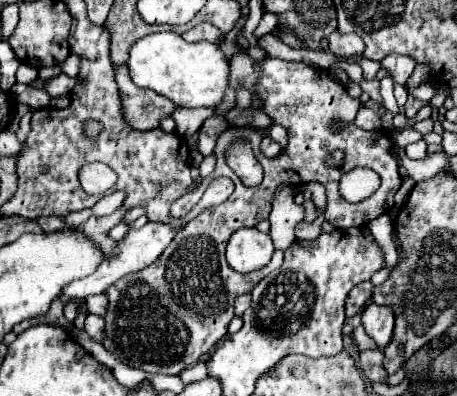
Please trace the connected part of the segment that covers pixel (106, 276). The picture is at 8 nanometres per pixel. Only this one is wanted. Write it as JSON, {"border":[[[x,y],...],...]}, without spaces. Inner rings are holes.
{"border":[[[148,222],[144,228],[140,228],[140,230],[130,230],[130,232],[118,242],[118,254],[116,254],[116,256],[104,256],[94,274],[70,282],[68,286],[62,288],[60,296],[66,298],[66,300],[82,300],[82,298],[86,298],[86,296],[90,296],[90,294],[100,294],[100,292],[104,292],[104,290],[106,290],[108,286],[112,286],[120,276],[130,274],[130,272],[138,272],[140,268],[146,268],[148,264],[152,264],[152,262],[164,252],[164,248],[170,244],[172,236],[174,236],[178,230],[180,230],[180,228],[172,228],[172,226],[168,226],[168,224],[150,224],[150,222]]]}

